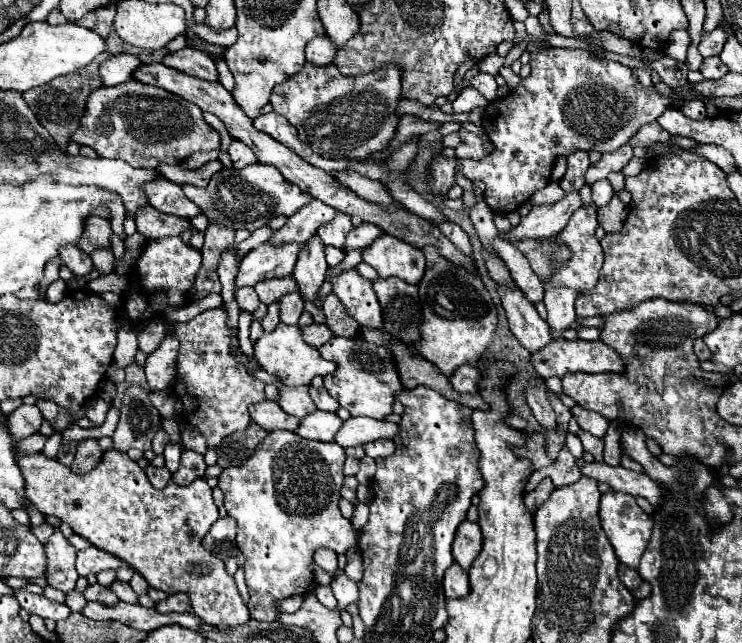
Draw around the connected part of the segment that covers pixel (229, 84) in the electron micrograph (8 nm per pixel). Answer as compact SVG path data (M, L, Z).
M211 54L213 56L213 60L215 60L215 66L217 66L217 72L219 72L219 82L229 90L229 92L233 92L233 88L235 88L235 82L233 82L233 74L231 74L231 70L229 70L229 66L225 64L225 60L221 58L221 56L217 56L217 54Z

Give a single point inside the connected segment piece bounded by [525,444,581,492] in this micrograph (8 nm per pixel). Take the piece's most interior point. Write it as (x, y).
(565, 471)

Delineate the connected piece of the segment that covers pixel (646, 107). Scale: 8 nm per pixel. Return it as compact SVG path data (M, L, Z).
M569 48L537 50L537 52L531 52L529 66L531 66L531 74L519 82L515 94L511 92L509 96L491 102L485 110L483 126L495 150L477 162L457 157L445 158L443 154L437 154L431 162L429 176L427 176L427 182L433 194L445 196L449 188L455 184L455 170L459 170L465 178L483 180L487 184L485 200L493 212L509 214L517 210L523 202L527 202L537 190L549 184L551 168L559 156L569 156L575 150L613 152L619 146L627 144L627 140L643 124L657 120L669 106L669 100L657 94L655 88L641 86L627 66L613 60L599 60L587 50L569 50Z

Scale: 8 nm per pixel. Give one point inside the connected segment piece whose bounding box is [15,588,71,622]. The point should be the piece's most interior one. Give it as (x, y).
(37, 604)

